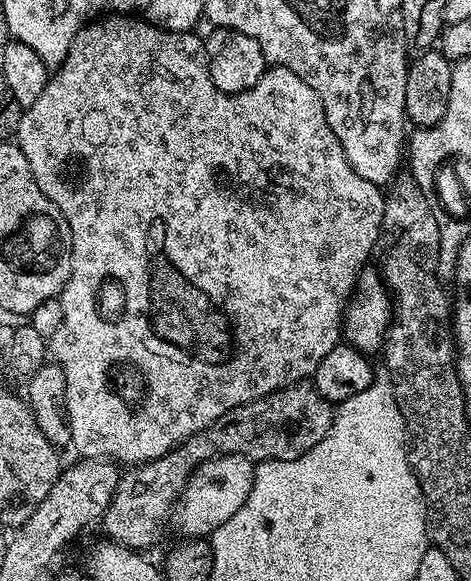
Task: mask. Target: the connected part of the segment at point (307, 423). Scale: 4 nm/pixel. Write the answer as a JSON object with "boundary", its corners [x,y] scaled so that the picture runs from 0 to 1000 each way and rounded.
{"boundary":[[[641,656],[473,711],[473,718],[459,721],[442,738],[397,752],[352,783],[276,802],[248,830],[244,849],[210,895],[212,905],[223,905],[231,919],[225,923],[238,933],[259,935],[293,952],[306,950],[306,941],[325,941],[340,931],[342,905],[361,898],[367,874],[393,838],[391,823],[342,824],[342,804],[350,811],[408,814],[425,797],[454,790],[459,783],[514,783],[539,793],[618,793],[694,752],[709,706],[709,695],[677,683],[662,657]]]}

